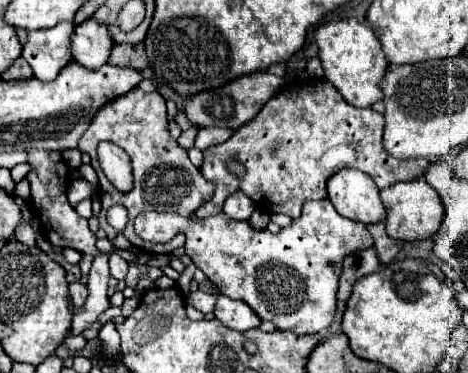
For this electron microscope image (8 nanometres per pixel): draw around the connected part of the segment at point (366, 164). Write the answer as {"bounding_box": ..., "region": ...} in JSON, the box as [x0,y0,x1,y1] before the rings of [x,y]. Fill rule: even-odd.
{"bounding_box":[194,79,430,219],"region":[[[310,79],[288,83],[250,123],[238,127],[228,141],[204,149],[200,171],[216,185],[216,191],[194,217],[204,219],[216,215],[234,191],[242,191],[252,199],[258,211],[284,213],[298,219],[304,201],[326,198],[326,181],[342,169],[360,169],[374,179],[378,189],[422,177],[430,161],[396,159],[388,155],[382,147],[382,131],[382,113],[376,113],[370,107],[360,109],[348,105],[330,81]],[[226,159],[242,163],[246,169],[244,175],[232,173],[226,167]]]}

